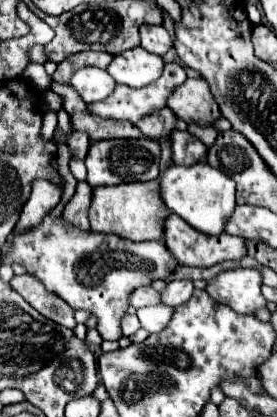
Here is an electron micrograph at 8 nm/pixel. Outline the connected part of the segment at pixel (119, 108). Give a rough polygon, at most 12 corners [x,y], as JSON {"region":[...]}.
{"region":[[165,64],[161,78],[145,88],[117,86],[89,104],[103,118],[137,124],[167,106],[187,80],[183,66]]}

